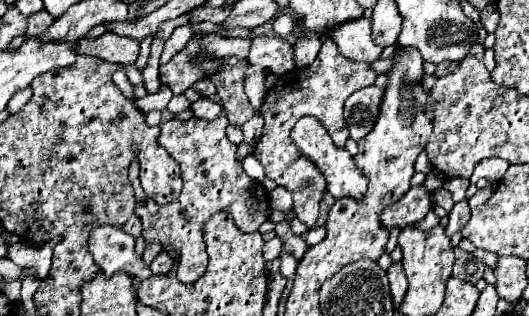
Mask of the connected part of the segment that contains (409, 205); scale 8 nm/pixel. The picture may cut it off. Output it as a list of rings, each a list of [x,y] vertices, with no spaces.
[[[414,186],[402,196],[402,200],[394,202],[382,212],[380,222],[384,224],[386,230],[392,230],[392,228],[402,230],[406,226],[414,226],[416,222],[420,222],[430,208],[432,204],[430,204],[428,192],[422,186]]]

